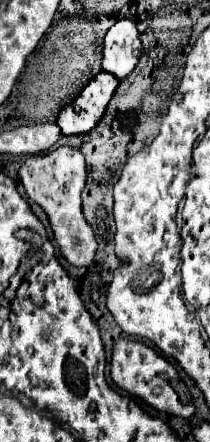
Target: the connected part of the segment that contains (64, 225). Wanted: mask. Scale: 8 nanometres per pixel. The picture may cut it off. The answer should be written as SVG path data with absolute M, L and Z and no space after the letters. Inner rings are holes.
M60 146L44 156L30 156L20 168L20 178L24 186L28 202L42 206L50 216L50 226L60 248L60 254L68 264L78 268L88 268L94 262L96 254L96 238L82 214L80 192L86 184L86 163L84 154L72 146Z

